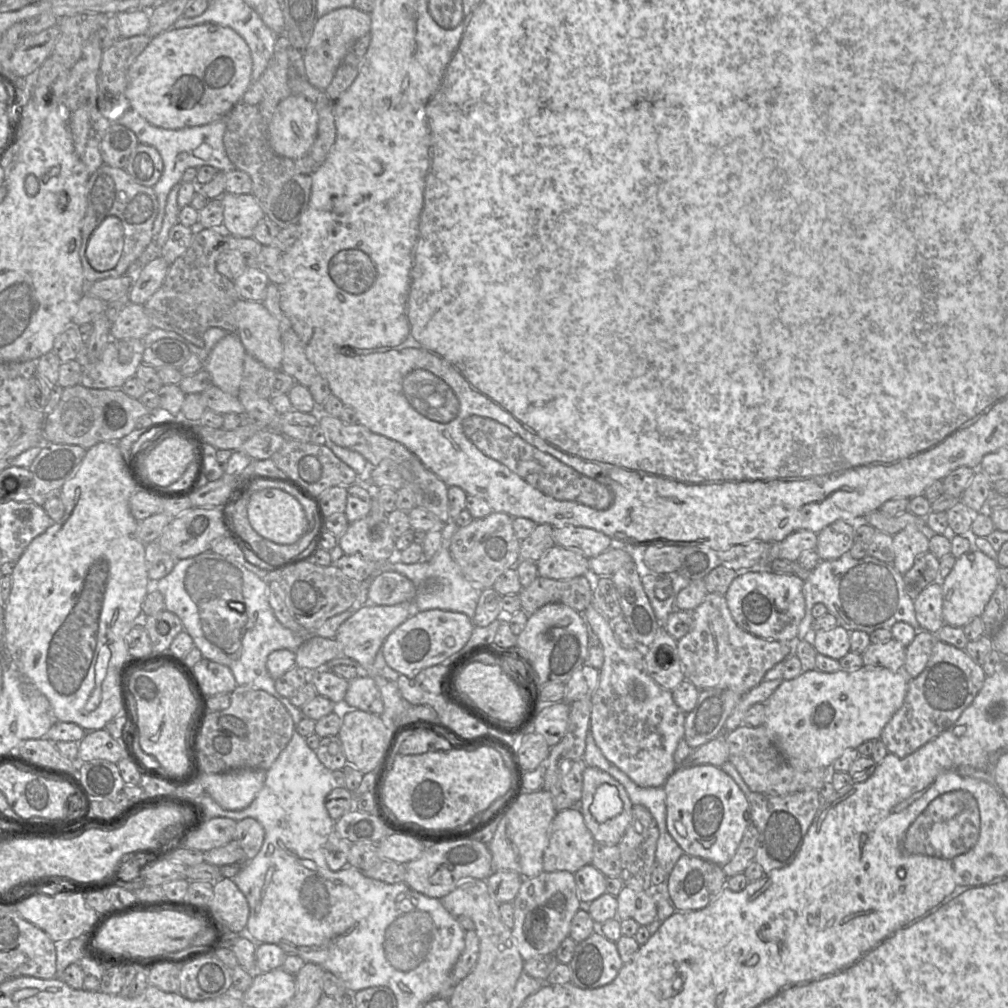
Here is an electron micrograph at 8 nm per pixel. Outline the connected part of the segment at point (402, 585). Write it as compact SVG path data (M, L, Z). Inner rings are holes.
M395 571L376 576L368 591L368 604L392 606L413 602L416 588L411 580Z

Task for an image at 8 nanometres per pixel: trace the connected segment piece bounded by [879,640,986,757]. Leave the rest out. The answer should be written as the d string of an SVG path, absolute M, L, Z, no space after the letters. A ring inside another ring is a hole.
M938 641L924 670L910 679L902 706L881 732L888 752L906 757L948 729L972 703L982 688L986 674L965 649Z

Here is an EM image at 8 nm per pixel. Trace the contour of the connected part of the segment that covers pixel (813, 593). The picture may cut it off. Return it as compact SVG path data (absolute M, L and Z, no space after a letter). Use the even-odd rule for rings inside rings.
M844 553L835 560L822 560L810 576L804 582L803 593L805 598L805 615L798 627L797 639L811 637L812 608L816 603L823 603L827 607L827 612L833 615L838 622L838 626L851 631L864 631L868 634L878 629L892 629L897 622L903 621L910 624L916 631L921 630L916 619L914 600L906 593L904 576L894 567L892 563L886 563L872 556L865 556L861 559L853 558L849 553Z

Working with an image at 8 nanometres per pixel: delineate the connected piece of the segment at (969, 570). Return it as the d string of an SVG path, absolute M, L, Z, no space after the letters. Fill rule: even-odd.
M982 551L963 553L947 575L941 581L944 623L963 628L976 617L981 617L992 594L999 585L999 568L997 561ZM972 587L972 593L968 591Z

